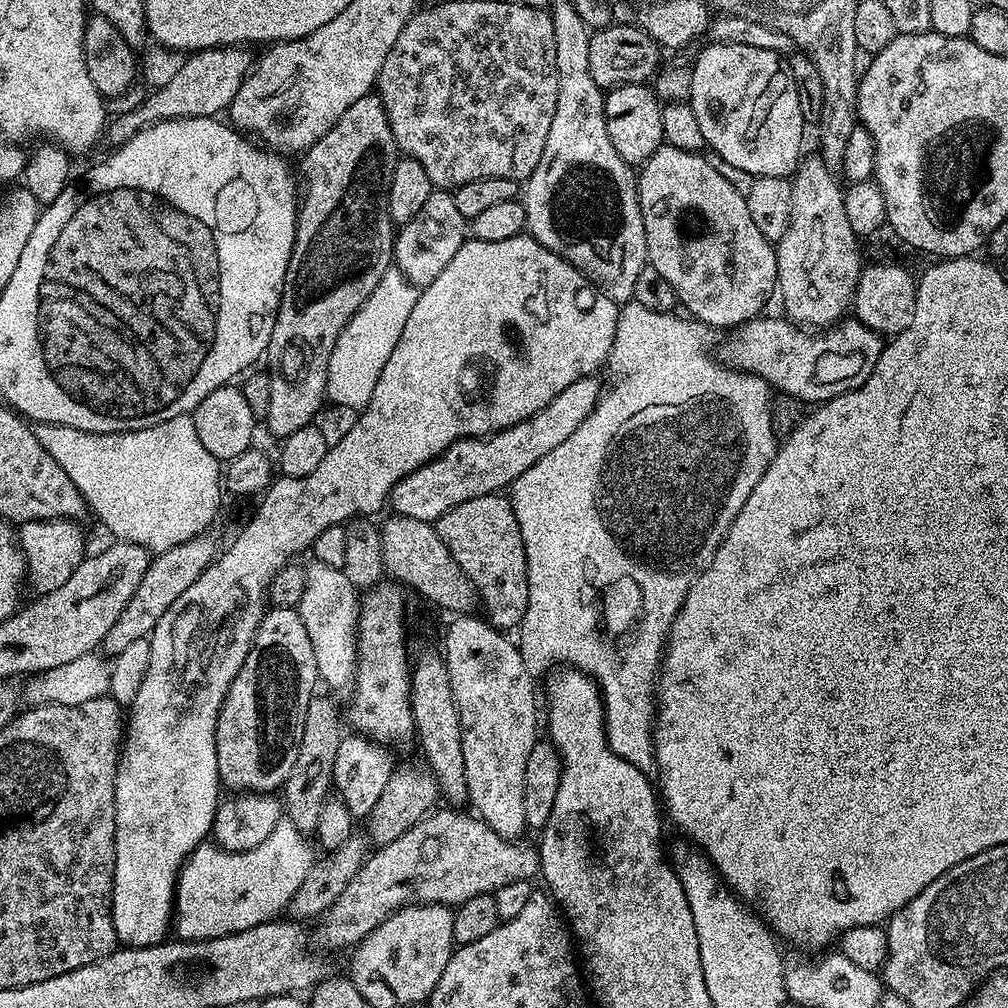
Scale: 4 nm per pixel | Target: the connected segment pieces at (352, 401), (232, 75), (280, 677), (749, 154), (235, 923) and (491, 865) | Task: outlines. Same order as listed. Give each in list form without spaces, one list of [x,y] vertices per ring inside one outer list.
[[[390,267],[382,274],[382,282],[374,286],[374,294],[350,318],[334,346],[334,354],[330,354],[327,399],[331,403],[333,400],[344,408],[359,410],[370,402],[382,366],[386,366],[394,346],[398,346],[398,338],[402,338],[402,329],[406,327],[406,318],[410,318],[410,310],[414,310],[417,295],[418,290],[399,268]]]
[[[244,46],[231,48],[203,48],[200,52],[193,52],[181,62],[181,69],[170,82],[161,88],[149,91],[136,110],[113,115],[106,124],[106,140],[112,146],[125,144],[141,128],[149,128],[160,120],[177,120],[178,118],[219,117],[232,104],[234,94],[242,86],[248,73],[254,67],[254,56]]]
[[[269,607],[218,714],[218,774],[229,793],[272,794],[283,789],[290,770],[294,770],[294,758],[298,758],[302,726],[316,684],[314,646],[310,646],[310,634],[302,626],[299,611]]]
[[[709,43],[696,56],[696,64],[691,65],[692,77],[694,78],[694,90],[690,101],[694,114],[702,129],[702,138],[709,149],[713,148],[726,163],[740,172],[749,172],[749,177],[757,176],[783,176],[791,177],[802,159],[800,147],[804,144],[804,127],[806,121],[804,115],[798,110],[798,90],[794,86],[794,78],[790,74],[785,57],[779,52],[770,50],[758,50],[758,46],[742,46],[741,44],[714,44]]]
[[[282,818],[270,830],[270,838],[254,850],[225,854],[215,843],[199,844],[188,855],[176,882],[176,936],[181,941],[213,940],[277,919],[313,867],[314,856],[304,840],[305,833],[299,832],[291,820]]]
[[[444,806],[428,813],[413,828],[406,830],[402,838],[394,838],[394,842],[379,845],[367,857],[361,869],[347,883],[345,890],[330,906],[316,925],[316,940],[324,948],[348,948],[360,943],[380,925],[391,912],[397,912],[405,904],[413,901],[421,904],[442,904],[455,906],[462,902],[470,902],[470,898],[495,894],[502,886],[510,886],[510,882],[532,880],[540,871],[540,853],[525,842],[507,840],[498,835],[485,820],[475,814],[467,816],[464,810],[455,810]]]

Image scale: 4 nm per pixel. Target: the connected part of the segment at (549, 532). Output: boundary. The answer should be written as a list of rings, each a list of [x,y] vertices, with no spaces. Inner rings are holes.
[[[633,300],[625,303],[616,327],[614,360],[624,364],[628,372],[622,373],[617,378],[616,385],[597,399],[596,408],[585,418],[582,426],[578,426],[578,430],[574,430],[574,434],[570,434],[566,442],[562,442],[562,446],[550,450],[546,458],[534,462],[534,466],[530,466],[526,474],[522,474],[510,485],[512,509],[514,518],[518,518],[518,530],[522,530],[528,571],[528,605],[518,626],[518,647],[522,662],[526,662],[526,670],[534,678],[543,677],[553,666],[571,666],[592,677],[600,687],[600,697],[604,699],[604,732],[608,736],[610,750],[614,750],[618,758],[626,758],[626,762],[645,770],[651,769],[654,764],[654,685],[658,679],[664,645],[668,642],[668,632],[690,586],[696,581],[700,571],[712,561],[734,518],[738,518],[738,510],[746,506],[750,490],[758,486],[758,478],[766,474],[766,466],[770,466],[770,462],[776,457],[778,447],[778,437],[772,429],[773,389],[760,376],[733,370],[719,359],[711,360],[715,331],[695,318],[680,317],[677,314],[679,313],[673,311],[650,310]],[[642,315],[661,322],[646,324],[642,322]]]

